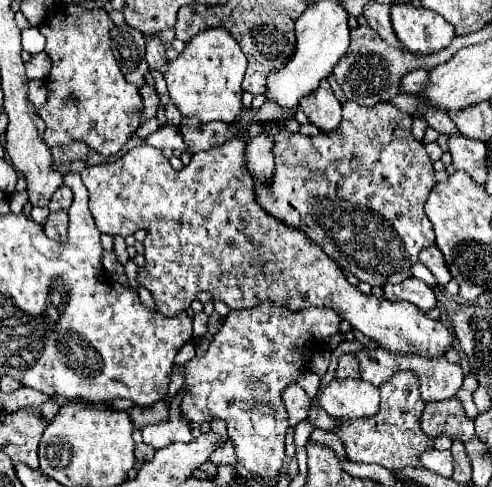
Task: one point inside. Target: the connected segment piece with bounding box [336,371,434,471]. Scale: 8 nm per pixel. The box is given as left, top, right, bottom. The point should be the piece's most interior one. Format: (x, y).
(393, 438)

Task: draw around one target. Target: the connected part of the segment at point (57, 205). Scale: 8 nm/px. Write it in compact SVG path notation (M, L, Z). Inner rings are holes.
M62 185L62 187L52 195L48 209L50 209L52 213L54 213L54 211L68 211L70 203L72 203L72 191L70 191L66 185Z

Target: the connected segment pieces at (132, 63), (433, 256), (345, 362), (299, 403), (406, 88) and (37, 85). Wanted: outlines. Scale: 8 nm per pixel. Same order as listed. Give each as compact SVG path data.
M122 25L110 29L110 39L112 39L112 53L126 81L140 87L144 83L144 73L148 71L148 65L144 61L146 55L144 33L132 29L130 25Z
M430 245L430 249L424 249L420 253L420 263L434 273L434 277L438 279L438 285L446 285L452 279L450 271L446 269L446 263L442 261L442 253L438 253L436 245Z
M350 353L342 355L338 359L338 369L336 369L336 379L358 379L360 369L358 369L358 359Z
M290 385L284 393L282 393L282 399L286 403L286 409L288 409L288 415L290 415L290 425L298 425L300 421L304 421L308 417L308 411L310 411L310 405L312 405L312 399L306 395L306 391L300 387L300 385Z
M414 69L412 73L406 73L406 77L402 77L402 85L400 85L400 93L420 93L426 81L426 69Z
M30 81L28 83L28 99L32 101L34 109L38 111L44 103L46 103L46 87L44 87L44 81Z

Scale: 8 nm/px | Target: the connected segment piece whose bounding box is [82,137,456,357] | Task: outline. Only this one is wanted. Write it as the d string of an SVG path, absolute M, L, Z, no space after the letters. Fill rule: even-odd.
M234 137L228 143L216 145L204 153L194 153L190 165L182 171L174 171L160 149L142 145L130 149L116 161L86 167L82 171L82 181L90 191L90 213L102 233L126 237L138 229L146 229L146 265L138 269L136 281L152 293L158 313L174 317L186 311L200 291L208 291L214 301L224 301L230 309L252 309L262 301L278 303L288 311L306 307L334 309L340 319L348 321L378 347L394 355L414 353L420 357L440 357L454 345L456 337L442 321L430 319L422 309L406 301L392 303L388 299L376 299L374 295L360 293L346 281L342 269L322 251L322 247L306 239L302 231L286 227L282 221L268 215L256 203L254 181L246 173L244 157L238 151L244 151L244 141Z

